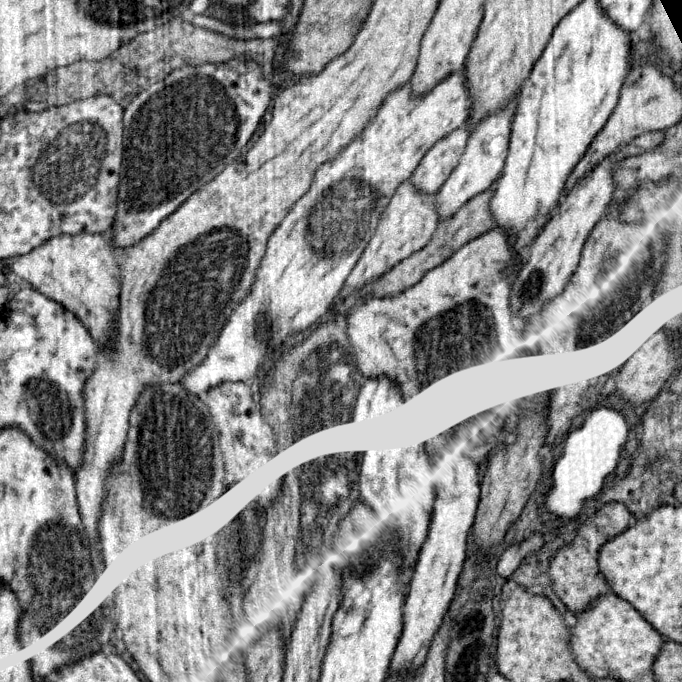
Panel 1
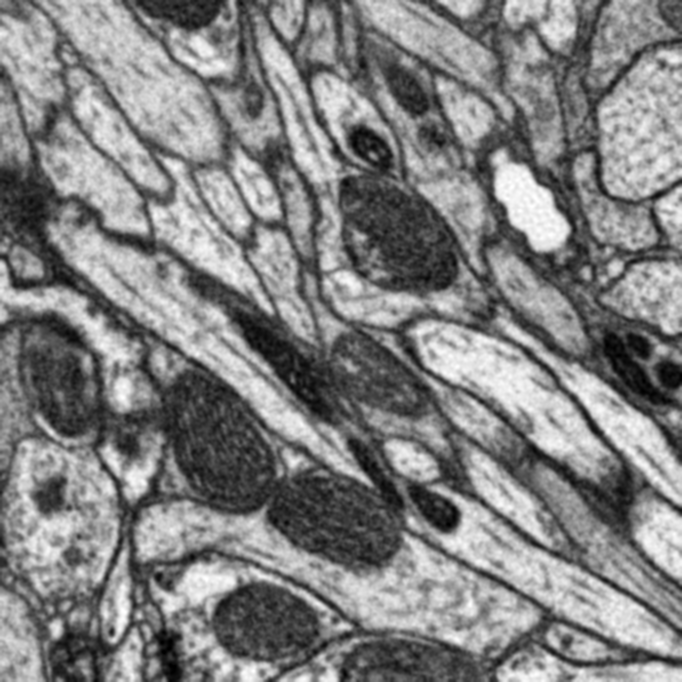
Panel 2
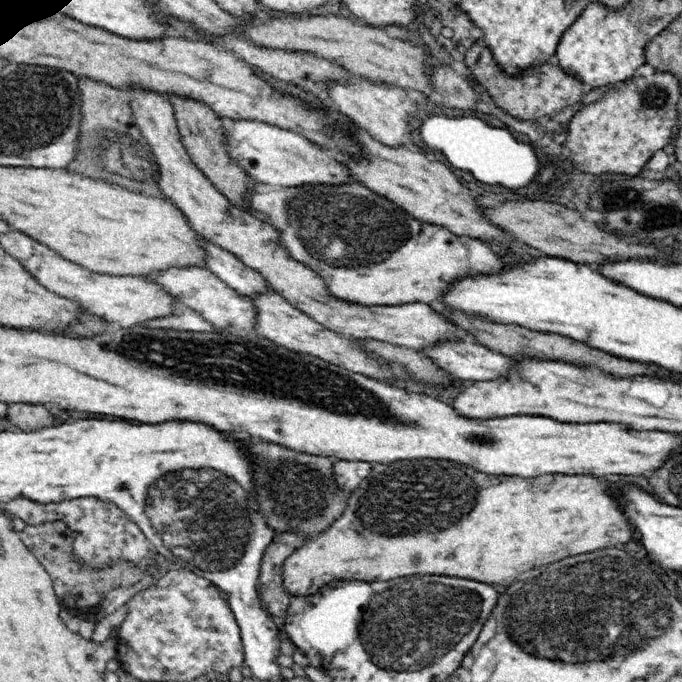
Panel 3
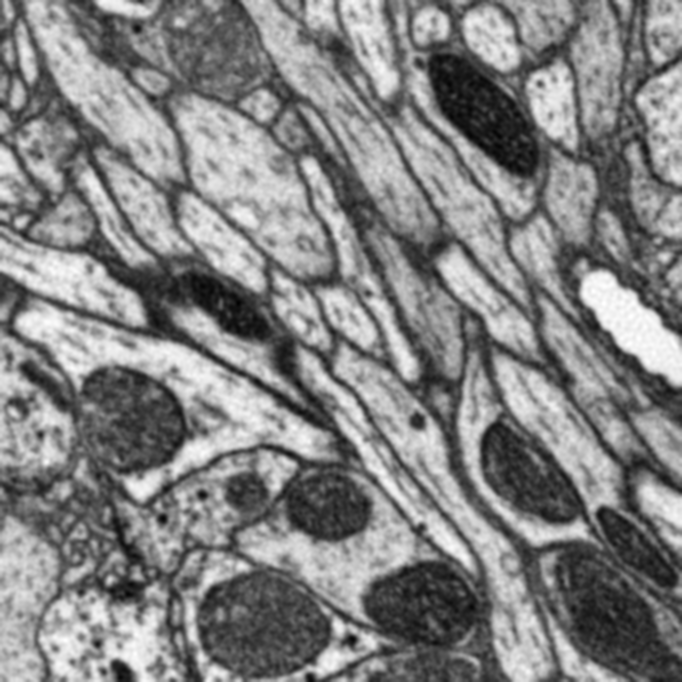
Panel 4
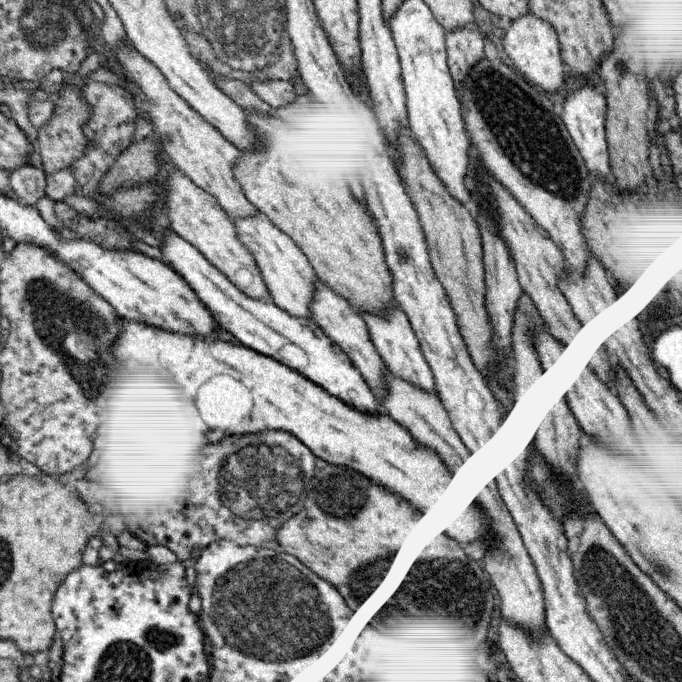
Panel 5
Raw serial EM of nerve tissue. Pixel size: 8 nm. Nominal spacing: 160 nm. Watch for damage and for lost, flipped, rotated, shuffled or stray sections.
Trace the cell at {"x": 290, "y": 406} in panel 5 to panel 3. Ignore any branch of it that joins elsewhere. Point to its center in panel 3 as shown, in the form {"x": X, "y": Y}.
{"x": 190, "y": 488}

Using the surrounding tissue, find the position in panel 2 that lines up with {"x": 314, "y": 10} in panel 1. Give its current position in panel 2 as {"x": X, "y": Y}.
{"x": 0, "y": 210}

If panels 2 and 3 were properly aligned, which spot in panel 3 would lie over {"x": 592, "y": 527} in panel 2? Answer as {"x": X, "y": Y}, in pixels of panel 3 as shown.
{"x": 651, "y": 381}

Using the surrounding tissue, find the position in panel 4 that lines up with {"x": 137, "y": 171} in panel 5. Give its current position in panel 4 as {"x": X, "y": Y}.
{"x": 110, "y": 193}

